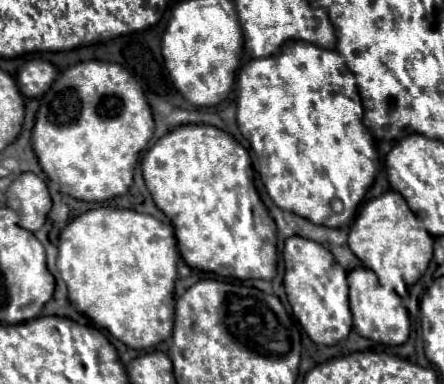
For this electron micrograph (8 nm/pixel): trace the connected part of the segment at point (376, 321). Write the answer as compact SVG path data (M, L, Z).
M357 267L349 271L349 305L353 313L353 329L371 341L383 345L403 345L409 339L409 315L393 289L385 289L371 269Z

